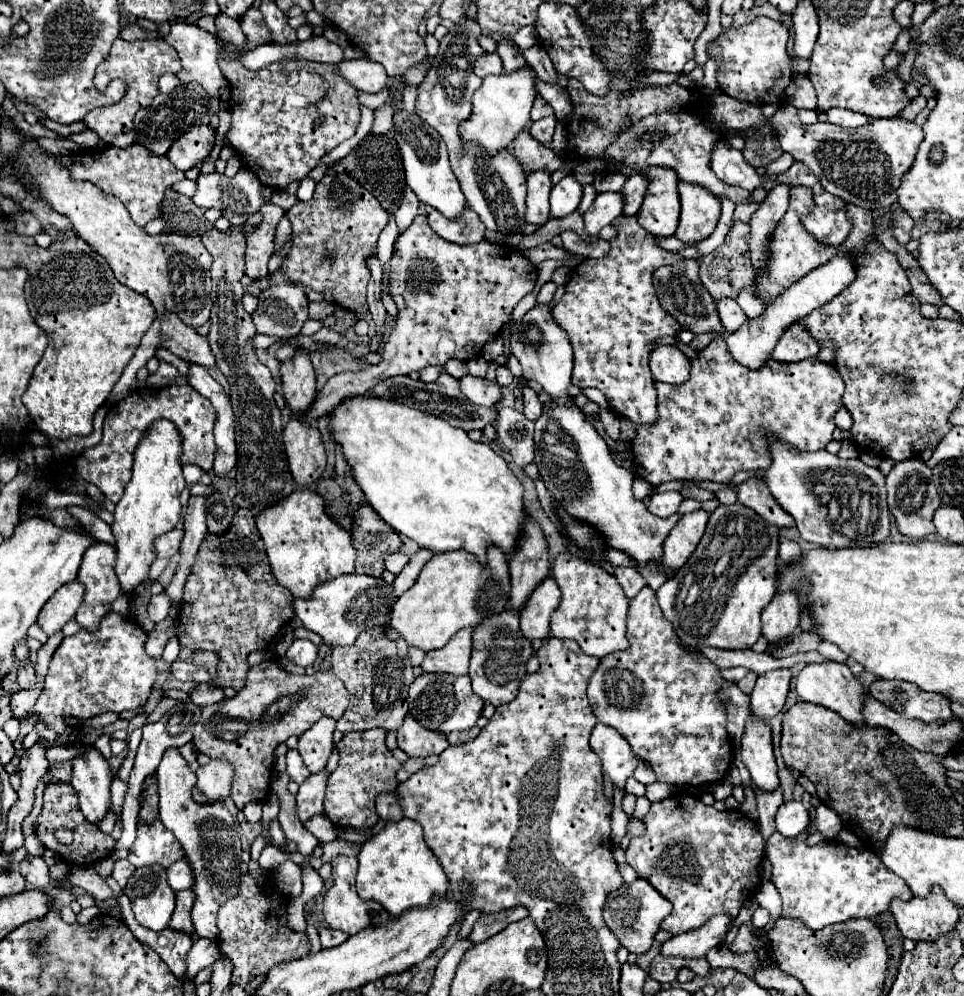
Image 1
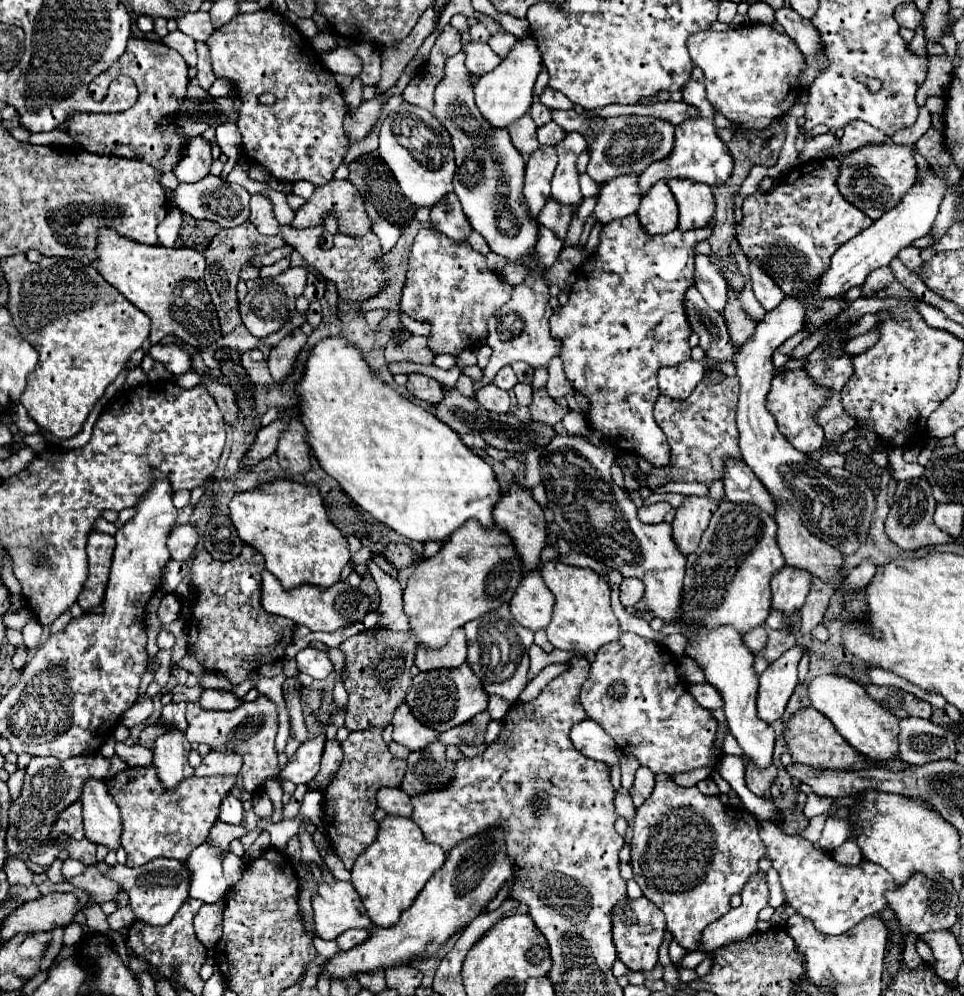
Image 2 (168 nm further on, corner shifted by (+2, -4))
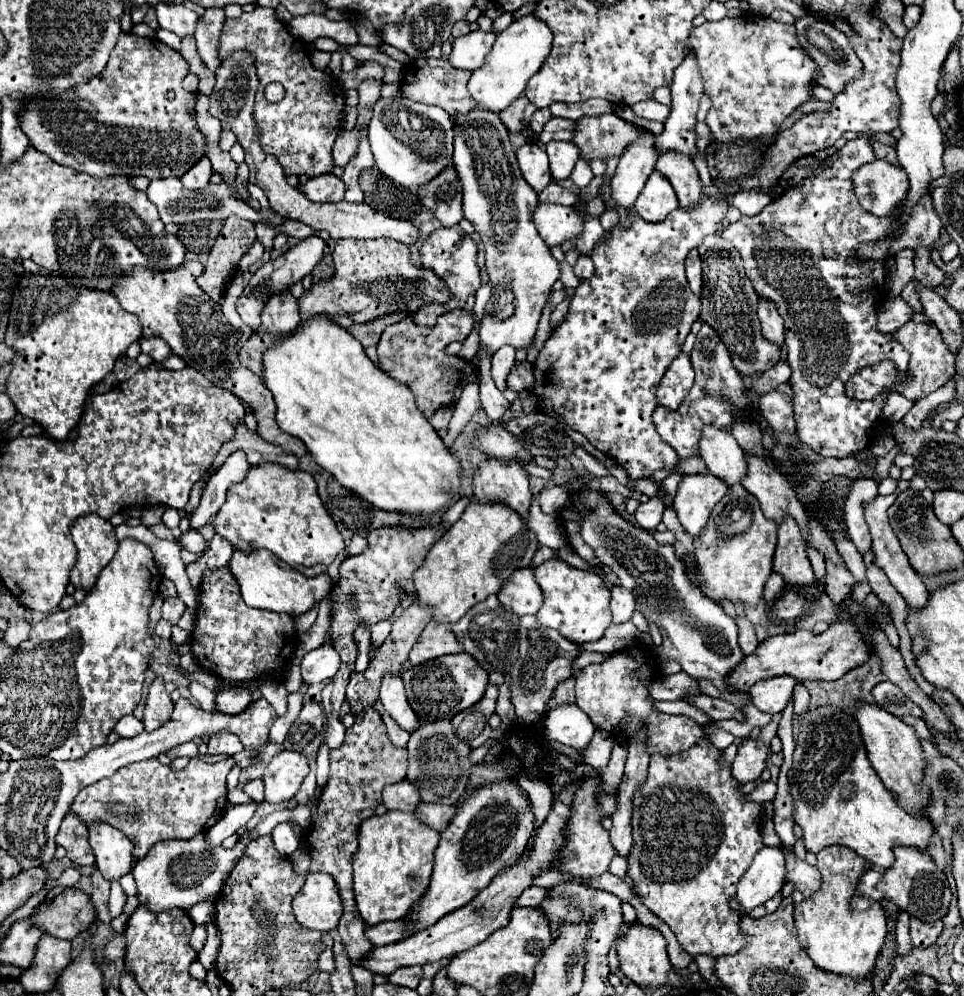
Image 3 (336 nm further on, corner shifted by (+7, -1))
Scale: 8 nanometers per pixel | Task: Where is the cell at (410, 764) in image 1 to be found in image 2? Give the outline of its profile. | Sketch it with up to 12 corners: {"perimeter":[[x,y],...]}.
{"perimeter":[[440,741],[408,755],[400,789],[418,795],[450,781]]}

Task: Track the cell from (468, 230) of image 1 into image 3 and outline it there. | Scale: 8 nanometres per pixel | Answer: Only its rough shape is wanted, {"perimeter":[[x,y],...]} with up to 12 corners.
{"perimeter":[[453,164],[419,188],[419,200],[443,226],[463,220]]}

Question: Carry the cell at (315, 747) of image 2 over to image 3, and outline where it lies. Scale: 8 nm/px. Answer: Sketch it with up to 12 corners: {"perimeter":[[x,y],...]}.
{"perimeter":[[275,754],[263,774],[265,802],[281,804],[301,788],[309,762]]}

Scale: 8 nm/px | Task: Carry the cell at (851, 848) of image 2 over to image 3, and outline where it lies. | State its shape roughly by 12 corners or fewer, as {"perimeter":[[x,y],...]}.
{"perimeter":[[817,854],[821,888],[795,906],[817,968],[861,980],[887,936],[881,904],[855,894],[871,864]]}

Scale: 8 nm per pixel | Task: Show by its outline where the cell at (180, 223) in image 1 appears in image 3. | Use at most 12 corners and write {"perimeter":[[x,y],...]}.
{"perimeter":[[223,220],[183,224],[179,240],[187,252],[209,252]]}

